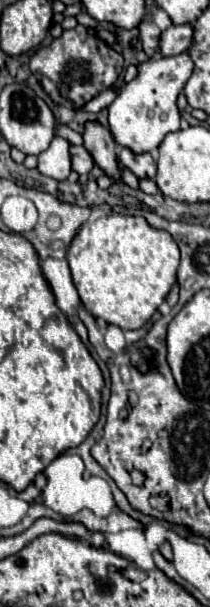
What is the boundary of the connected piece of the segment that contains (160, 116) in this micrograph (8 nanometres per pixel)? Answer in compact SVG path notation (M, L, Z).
M179 54L179 56L157 56L151 58L147 62L137 64L137 76L125 84L121 88L121 92L117 94L117 98L109 104L109 130L115 136L115 140L123 146L129 146L133 152L141 154L141 152L151 152L153 148L157 148L161 144L161 140L165 138L165 134L175 132L180 129L181 114L177 110L177 96L183 90L185 82L189 80L193 72L193 62L189 58L189 54Z

